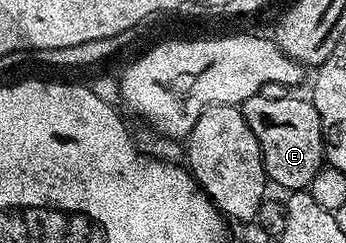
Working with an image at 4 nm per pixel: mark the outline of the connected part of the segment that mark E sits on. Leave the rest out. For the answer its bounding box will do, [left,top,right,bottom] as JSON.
[239,94,326,190]

